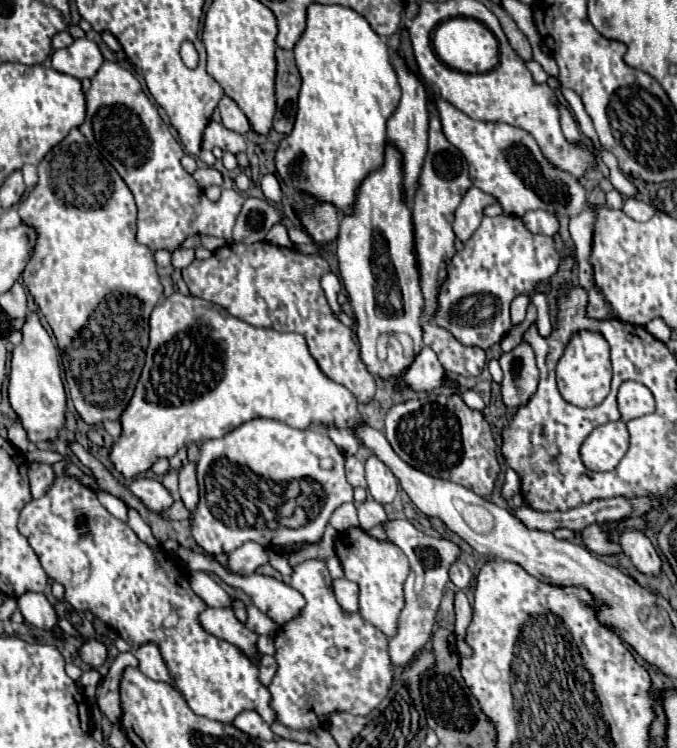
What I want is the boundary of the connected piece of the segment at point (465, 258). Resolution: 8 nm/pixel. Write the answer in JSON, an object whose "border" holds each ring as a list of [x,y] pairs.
{"border":[[[494,216],[482,218],[480,228],[472,234],[470,242],[464,242],[464,248],[456,252],[448,264],[446,280],[438,292],[438,308],[434,312],[434,324],[452,332],[456,340],[464,346],[478,346],[488,350],[492,344],[500,342],[502,336],[510,330],[510,302],[518,294],[530,294],[538,282],[548,280],[558,270],[560,256],[554,248],[554,240],[542,234],[530,234],[520,218],[514,216]]]}

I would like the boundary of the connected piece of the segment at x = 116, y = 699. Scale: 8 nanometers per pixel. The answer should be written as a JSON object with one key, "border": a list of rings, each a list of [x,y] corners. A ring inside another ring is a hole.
{"border":[[[128,656],[124,658],[118,658],[116,664],[110,666],[108,674],[104,676],[100,688],[98,688],[98,694],[96,694],[96,702],[98,702],[98,708],[100,712],[112,722],[116,724],[120,720],[120,696],[118,696],[118,682],[120,682],[120,672],[124,666],[138,666],[138,660],[136,658],[130,658]],[[118,664],[118,668],[116,668]]]}

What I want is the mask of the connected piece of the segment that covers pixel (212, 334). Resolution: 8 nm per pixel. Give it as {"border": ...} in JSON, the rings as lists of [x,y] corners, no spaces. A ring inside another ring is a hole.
{"border":[[[174,292],[152,310],[146,362],[136,392],[128,408],[120,414],[122,434],[114,440],[108,458],[118,474],[132,480],[148,472],[156,460],[172,458],[182,446],[222,438],[236,426],[254,418],[280,420],[300,430],[320,422],[334,422],[338,428],[354,428],[360,422],[354,406],[354,394],[320,372],[316,360],[308,352],[304,336],[246,324],[230,316],[218,304]]]}

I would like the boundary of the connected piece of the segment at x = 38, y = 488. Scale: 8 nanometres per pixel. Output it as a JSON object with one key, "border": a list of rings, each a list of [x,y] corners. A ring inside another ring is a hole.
{"border":[[[30,464],[28,468],[28,480],[30,480],[30,490],[34,498],[44,496],[44,492],[48,492],[48,488],[54,482],[54,472],[50,464]]]}

